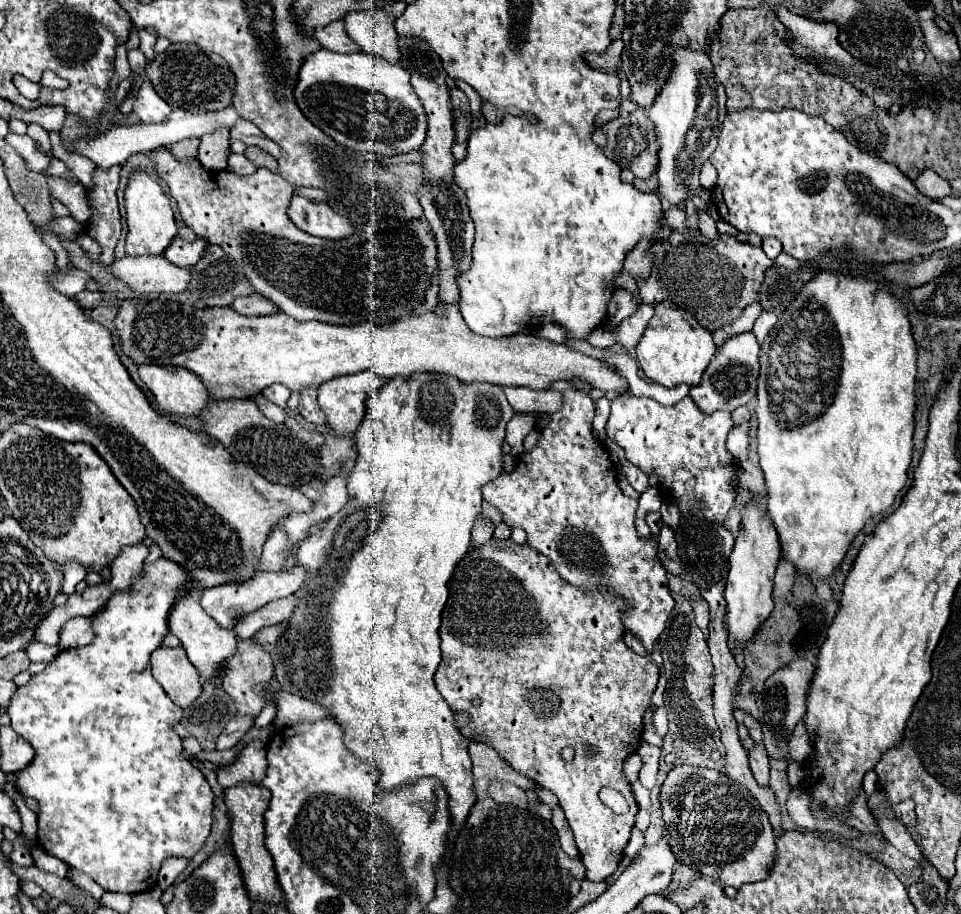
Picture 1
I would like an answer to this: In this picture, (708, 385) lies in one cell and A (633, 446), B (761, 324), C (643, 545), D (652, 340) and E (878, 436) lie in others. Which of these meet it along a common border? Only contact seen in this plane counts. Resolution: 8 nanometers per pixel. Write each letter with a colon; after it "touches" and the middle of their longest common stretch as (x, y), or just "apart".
A: touches (704, 411)
B: touches (755, 337)
C: apart
D: touches (705, 368)
E: touches (758, 374)

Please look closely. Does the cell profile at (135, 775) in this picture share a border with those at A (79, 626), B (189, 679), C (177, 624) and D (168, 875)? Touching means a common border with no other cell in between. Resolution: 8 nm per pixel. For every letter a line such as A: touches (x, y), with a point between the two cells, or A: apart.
A: touches (89, 642)
B: touches (159, 683)
C: touches (171, 608)
D: touches (164, 861)

